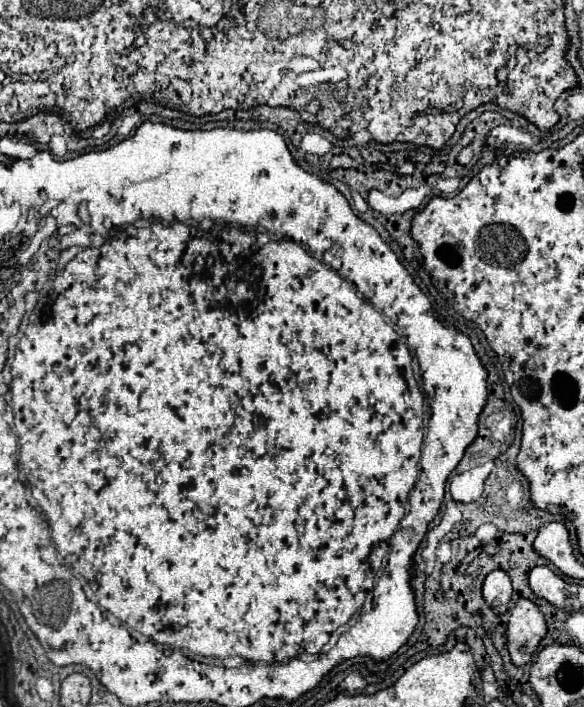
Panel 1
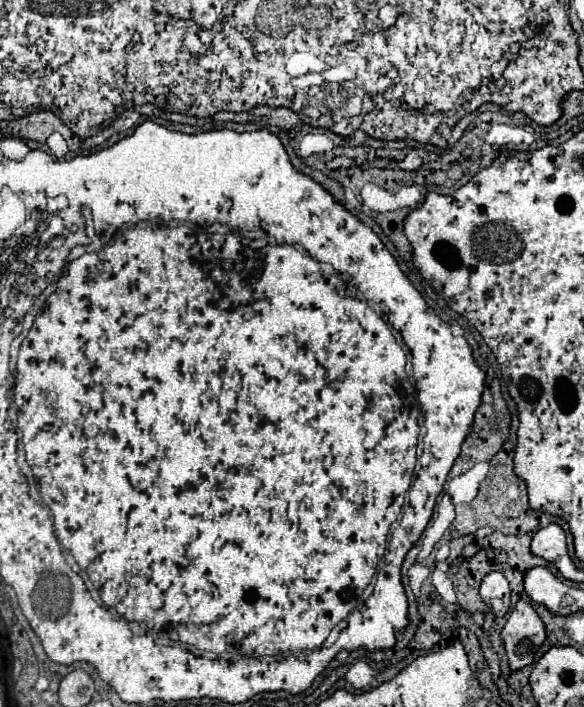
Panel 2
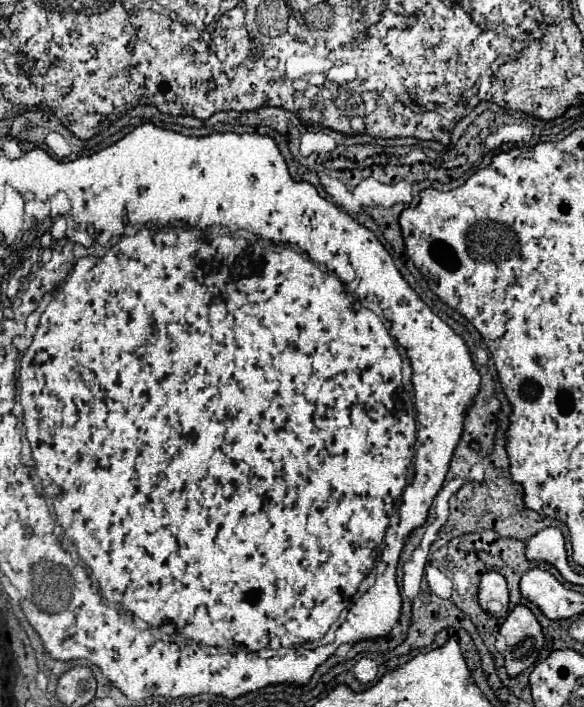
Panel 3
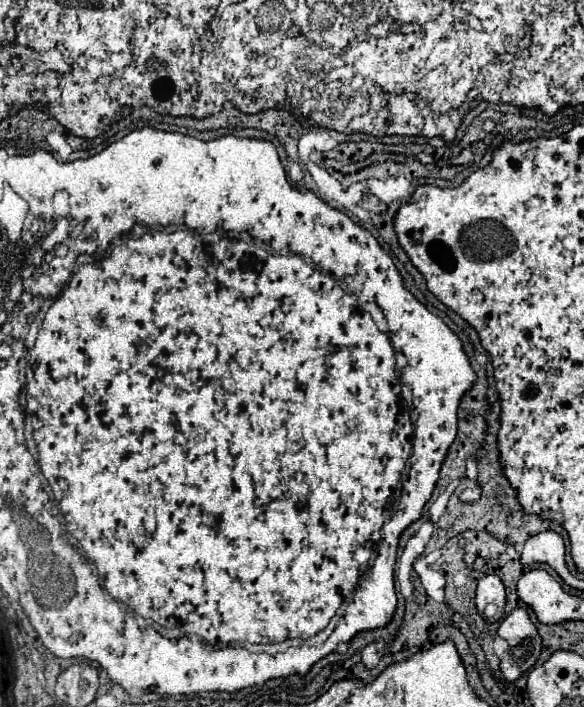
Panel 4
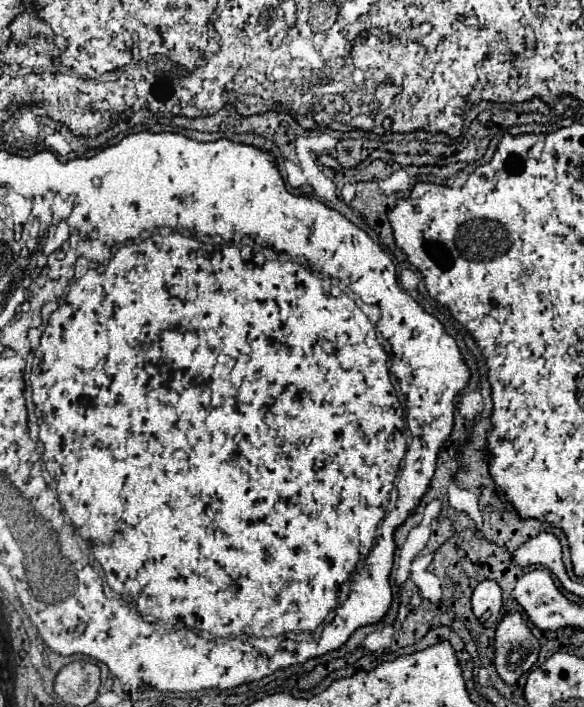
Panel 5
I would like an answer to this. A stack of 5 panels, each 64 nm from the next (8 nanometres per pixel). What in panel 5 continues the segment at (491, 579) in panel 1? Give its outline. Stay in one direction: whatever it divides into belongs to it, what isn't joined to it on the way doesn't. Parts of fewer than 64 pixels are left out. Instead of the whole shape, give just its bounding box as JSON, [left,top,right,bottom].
[472,580,502,626]

